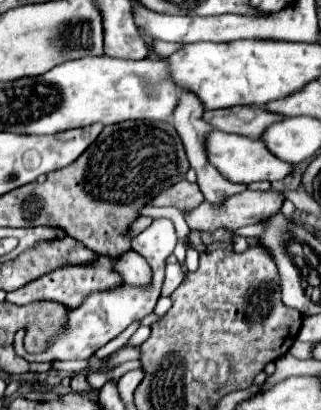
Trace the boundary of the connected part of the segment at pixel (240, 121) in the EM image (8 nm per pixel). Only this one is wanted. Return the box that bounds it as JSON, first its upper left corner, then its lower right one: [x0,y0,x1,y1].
[202,105,282,139]

